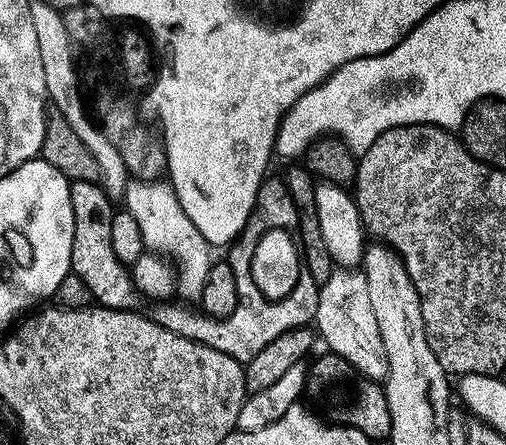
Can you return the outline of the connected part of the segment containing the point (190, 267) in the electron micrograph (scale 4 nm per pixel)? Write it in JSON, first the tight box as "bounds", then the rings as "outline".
{"bounds":[123,179,211,302],"outline":[[[130,179],[125,185],[123,197],[123,208],[139,222],[139,230],[143,233],[143,242],[146,249],[152,250],[166,258],[175,265],[177,269],[177,290],[176,295],[185,302],[197,302],[201,299],[203,282],[207,278],[207,270],[211,263],[211,246],[195,230],[195,222],[187,218],[183,206],[177,197],[177,191],[173,185],[160,180],[139,180]]]}

